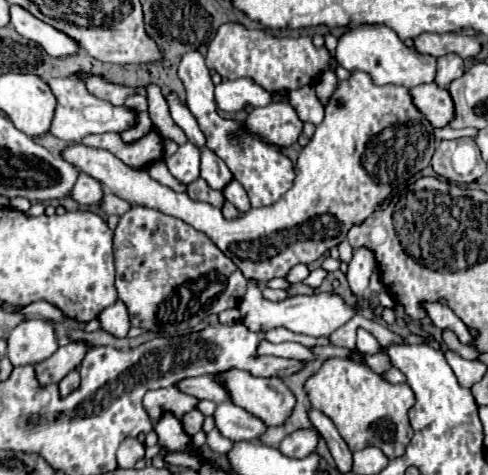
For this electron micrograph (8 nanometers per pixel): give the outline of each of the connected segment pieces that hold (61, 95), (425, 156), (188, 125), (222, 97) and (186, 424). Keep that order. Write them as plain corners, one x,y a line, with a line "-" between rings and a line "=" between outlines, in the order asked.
48,79
48,87
56,95
58,101
58,115
52,121
50,133
58,139
64,139
68,143
82,143
86,135
94,133
122,133
138,123
138,113
134,109
128,109
124,105
116,107
104,99
98,99
96,95
88,93
84,83
80,79
=
354,71
348,81
338,83
326,105
324,121
300,151
292,187
276,203
250,209
236,219
224,219
218,207
172,191
154,181
148,171
128,167
110,151
70,145
62,157
130,205
158,209
202,231
236,263
248,281
254,279
264,289
266,281
286,277
294,265
310,265
322,259
332,247
338,247
354,225
368,219
368,215
380,209
386,197
408,187
410,179
430,165
434,145
432,125
416,109
406,87
378,87
368,73
=
170,93
170,95
166,97
166,101
168,101
168,107
170,107
170,113
172,113
174,123
186,133
188,141
194,143
194,145
202,151
202,149
206,147
206,139
204,139
204,133
200,131
200,127
198,127
198,123
196,123
196,117
190,113
188,107
184,107
184,105
178,101
178,97
176,97
174,93
=
236,79
236,81
222,81
214,89
214,99
220,111
236,113
248,105
264,107
272,103
272,95
258,87
252,79
=
192,409
182,417
182,427
186,435
196,435
202,429
202,423
204,423
204,415
198,409

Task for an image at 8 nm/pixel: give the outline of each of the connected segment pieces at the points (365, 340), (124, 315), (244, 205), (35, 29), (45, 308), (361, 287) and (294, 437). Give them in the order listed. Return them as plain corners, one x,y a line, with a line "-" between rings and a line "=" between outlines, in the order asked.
358,329
358,351
362,351
362,353
378,353
380,343
376,341
376,337
370,331
=
116,301
114,305
106,307
100,315
100,329
104,329
106,333
114,335
114,337
126,337
128,329
130,329
130,321
128,321
128,311
124,307
124,303
=
232,181
230,185
226,185
226,189
224,189
224,197
226,197
226,199
228,199
240,213
244,213
244,211
250,209
248,195
246,195
244,187
240,187
240,183
236,183
236,181
=
10,5
10,23
22,37
36,41
52,57
66,57
78,51
78,45
68,35
36,19
32,13
24,11
22,7
=
36,301
36,303
30,303
28,307
22,307
20,313
28,315
28,317
36,317
36,319
52,319
52,321
64,321
62,313
52,307
50,303
46,301
=
356,249
354,251
354,257
352,261
348,263
348,283
350,283
350,289
352,293
356,295
358,303
364,301
364,293
368,289
368,281
370,281
370,275
374,273
376,269
376,259
374,259
374,253
370,249
=
308,427
308,429
296,429
294,433
290,433
288,437
284,437
284,441
280,443
280,451
286,457
294,457
294,459
304,459
310,453
316,451
320,433
316,431
316,427

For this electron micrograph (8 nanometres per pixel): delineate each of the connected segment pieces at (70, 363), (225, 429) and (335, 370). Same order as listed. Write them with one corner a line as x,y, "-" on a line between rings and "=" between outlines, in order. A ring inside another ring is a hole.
68,343
60,347
52,357
36,363
36,377
40,387
58,383
66,373
76,369
82,363
88,349
90,347
86,343
=
232,401
216,405
212,417
218,433
230,441
252,441
266,431
266,425
260,419
248,415
248,411
236,407
=
330,357
306,379
304,391
310,407
332,419
340,437
352,451
374,445
380,447
388,459
404,455
406,445
412,439
408,409
414,405
414,393
406,383
388,383
368,365
356,363
350,357

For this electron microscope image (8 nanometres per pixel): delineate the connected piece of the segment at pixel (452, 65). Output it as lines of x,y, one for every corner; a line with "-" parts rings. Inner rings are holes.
444,55
438,59
438,73
434,83
438,87
448,87
454,79
464,75
464,61
458,55

